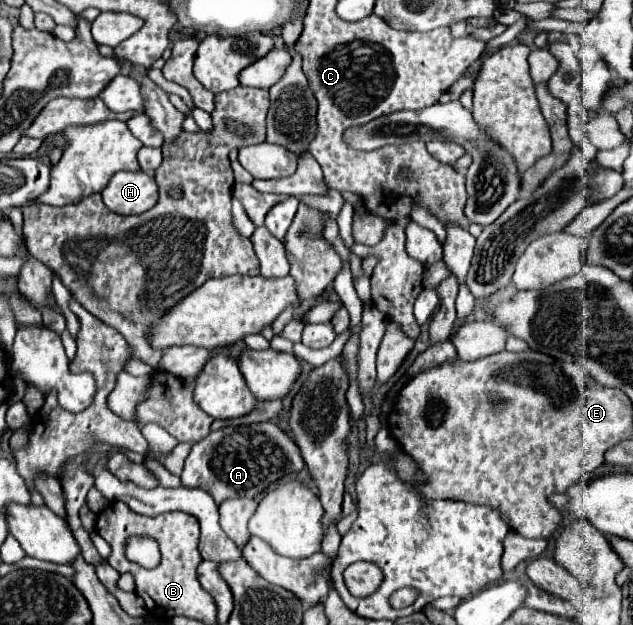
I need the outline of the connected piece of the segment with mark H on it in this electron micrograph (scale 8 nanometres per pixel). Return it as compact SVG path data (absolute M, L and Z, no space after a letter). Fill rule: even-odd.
M118 172L102 192L102 198L116 214L142 214L158 202L158 186L146 172Z

